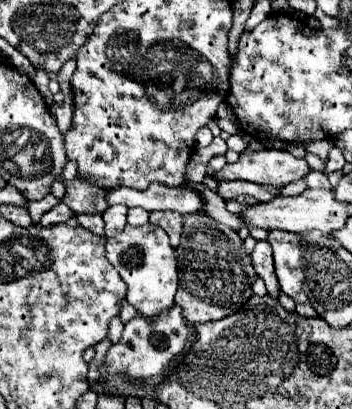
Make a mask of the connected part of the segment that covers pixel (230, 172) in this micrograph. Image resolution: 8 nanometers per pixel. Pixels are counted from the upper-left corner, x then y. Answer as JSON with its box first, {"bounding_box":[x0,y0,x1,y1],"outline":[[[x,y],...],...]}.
{"bounding_box":[213,150,309,188],"outline":[[[257,150],[243,152],[235,164],[225,164],[219,172],[213,172],[215,180],[249,180],[255,184],[273,184],[283,188],[309,174],[305,158],[295,158],[285,150]]]}

